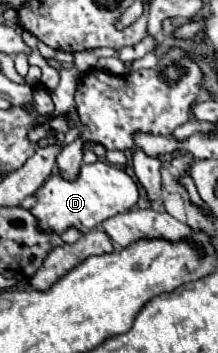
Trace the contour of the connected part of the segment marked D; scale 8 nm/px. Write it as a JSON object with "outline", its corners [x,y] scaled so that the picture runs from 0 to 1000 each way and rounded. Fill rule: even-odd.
{"outline":[[[472,453],[436,465],[381,465],[353,510],[307,516],[271,493],[243,493],[170,544],[170,578],[142,589],[142,606],[179,623],[179,646],[216,657],[280,663],[317,640],[344,640],[353,652],[436,646],[472,623],[583,601],[610,589],[638,567],[638,533],[628,516],[564,482],[528,476]]]}

